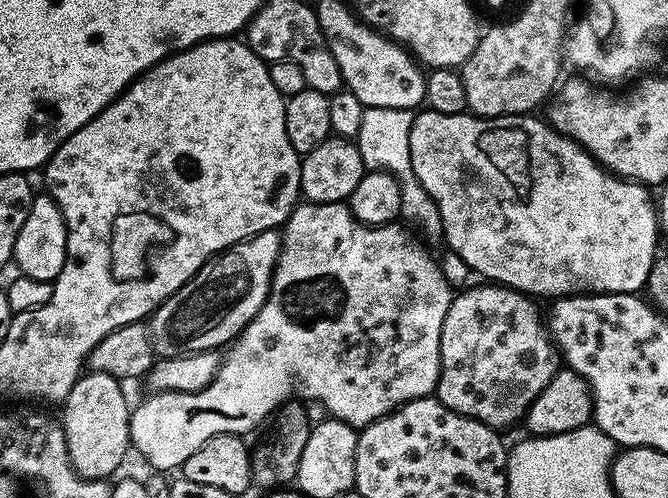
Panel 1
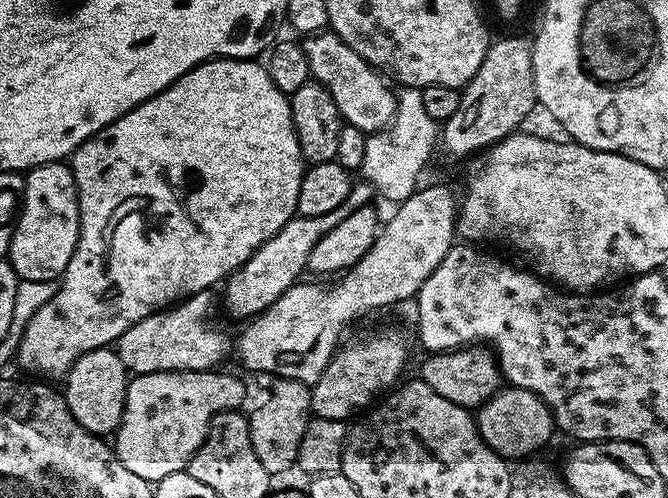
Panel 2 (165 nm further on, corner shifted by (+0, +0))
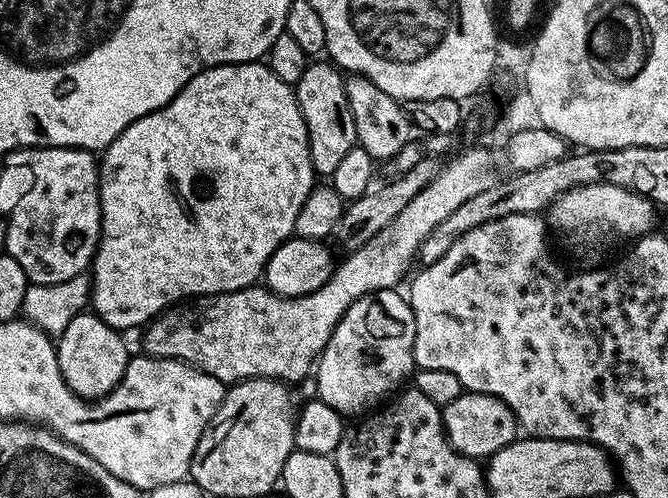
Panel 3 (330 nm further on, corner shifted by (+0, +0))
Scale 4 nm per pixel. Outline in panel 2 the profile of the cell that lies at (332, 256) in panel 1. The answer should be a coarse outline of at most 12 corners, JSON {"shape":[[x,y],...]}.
{"shape":[[132,376],[114,451],[149,482],[185,471],[243,382]]}

